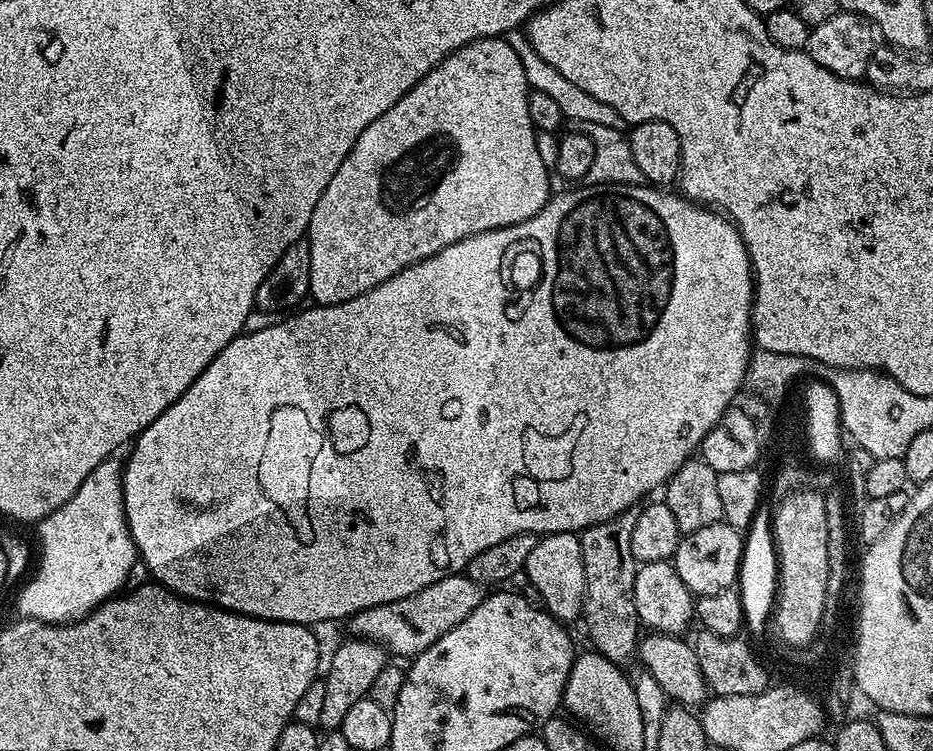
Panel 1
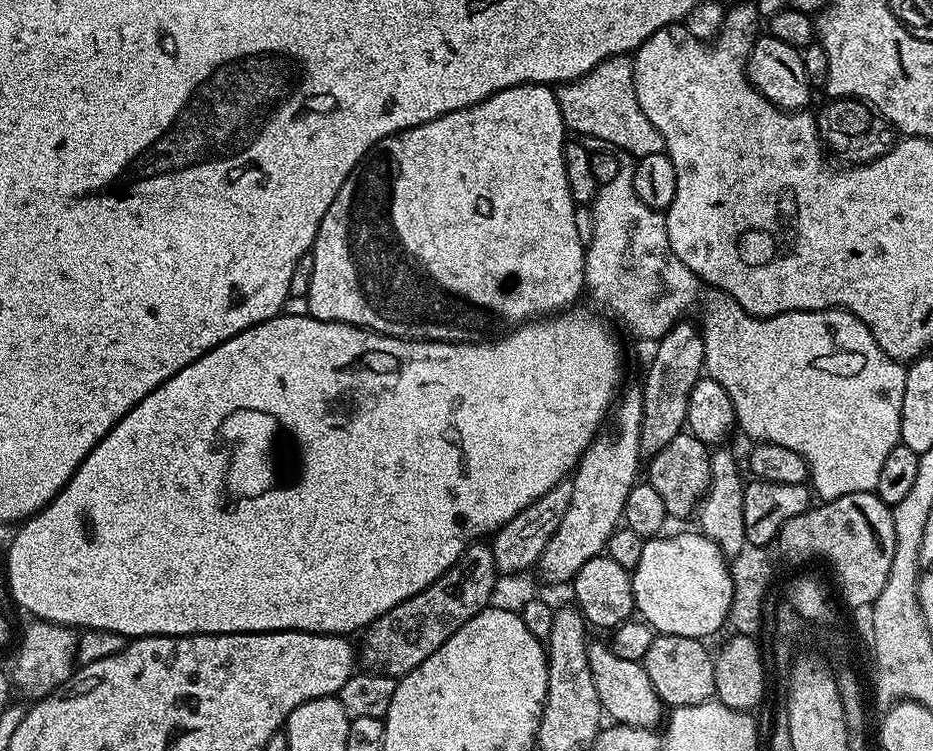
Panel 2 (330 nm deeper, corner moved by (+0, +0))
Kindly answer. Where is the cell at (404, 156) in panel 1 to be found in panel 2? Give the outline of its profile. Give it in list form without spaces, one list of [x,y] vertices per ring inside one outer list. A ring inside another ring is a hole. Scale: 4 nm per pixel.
[[[515,84],[506,90],[496,92],[493,96],[486,97],[482,102],[478,102],[469,108],[462,110],[454,110],[450,114],[442,114],[438,118],[434,118],[425,124],[419,124],[413,128],[407,128],[404,132],[395,132],[392,136],[382,138],[368,151],[368,155],[361,160],[360,165],[354,169],[346,178],[346,182],[342,186],[342,190],[338,190],[338,194],[334,198],[334,202],[330,202],[330,210],[326,210],[326,218],[322,218],[322,222],[318,226],[318,234],[316,240],[312,243],[310,255],[314,258],[314,278],[310,278],[310,290],[308,291],[308,315],[313,316],[316,320],[329,320],[330,322],[342,322],[343,324],[357,324],[359,328],[371,328],[374,332],[382,332],[385,336],[403,336],[416,334],[420,327],[424,324],[424,272],[441,288],[444,293],[436,296],[432,300],[432,324],[437,328],[439,339],[454,340],[457,342],[472,341],[476,342],[481,339],[482,333],[478,329],[472,328],[467,332],[464,328],[456,328],[460,324],[460,320],[464,324],[476,324],[480,320],[480,324],[484,328],[496,328],[499,324],[508,324],[507,326],[519,326],[527,324],[537,318],[543,318],[549,314],[563,312],[575,305],[576,300],[585,291],[584,286],[584,253],[586,244],[582,239],[578,238],[577,225],[574,223],[574,214],[577,205],[572,200],[570,194],[570,182],[566,178],[566,162],[564,161],[564,146],[566,143],[566,127],[563,120],[562,110],[559,109],[559,100],[555,91],[546,84]]]

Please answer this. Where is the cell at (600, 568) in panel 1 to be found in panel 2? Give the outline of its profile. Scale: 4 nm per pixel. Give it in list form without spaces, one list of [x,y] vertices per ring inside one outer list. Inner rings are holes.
[[[687,322],[676,324],[663,338],[655,341],[656,353],[648,364],[648,373],[644,376],[644,388],[642,387],[642,434],[640,435],[640,455],[650,458],[666,446],[666,442],[674,442],[679,432],[685,431],[688,419],[686,418],[686,406],[690,390],[702,379],[704,372],[704,333]]]

